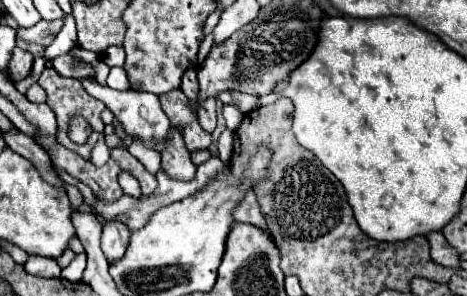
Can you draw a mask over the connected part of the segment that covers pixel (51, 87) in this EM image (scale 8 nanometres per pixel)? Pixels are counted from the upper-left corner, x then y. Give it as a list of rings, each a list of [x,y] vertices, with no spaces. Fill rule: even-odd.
[[[47,67],[47,69],[41,73],[39,85],[47,91],[47,103],[49,103],[49,107],[51,107],[51,109],[55,111],[55,115],[57,115],[57,123],[59,123],[57,141],[61,141],[67,149],[79,153],[81,157],[89,159],[89,153],[91,153],[93,145],[95,145],[97,139],[99,139],[99,133],[101,133],[103,127],[105,127],[103,121],[101,121],[101,117],[99,117],[101,111],[105,109],[105,105],[103,105],[101,101],[93,99],[91,95],[85,95],[85,89],[81,87],[81,83],[77,83],[77,79],[73,79],[73,77],[63,77],[63,75],[59,75],[53,67]],[[75,115],[83,117],[83,119],[91,125],[91,129],[93,129],[93,133],[87,137],[87,143],[83,143],[83,145],[77,145],[77,143],[73,143],[73,141],[69,139],[69,123],[71,123],[71,119],[73,119]]]

